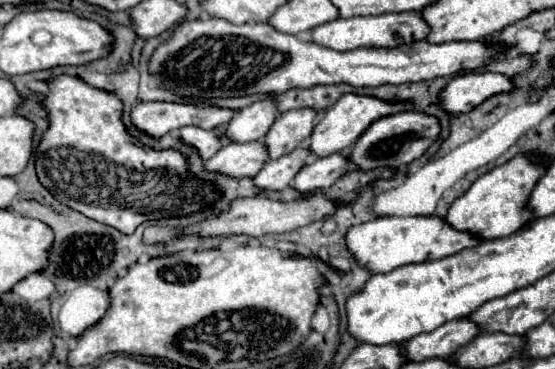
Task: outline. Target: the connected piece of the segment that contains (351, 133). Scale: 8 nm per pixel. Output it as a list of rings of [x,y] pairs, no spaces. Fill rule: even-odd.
[[[345,94],[335,102],[335,106],[329,106],[327,112],[323,114],[323,118],[315,124],[315,128],[311,132],[309,150],[319,158],[331,156],[335,152],[345,152],[345,148],[351,148],[353,140],[357,140],[357,136],[361,136],[361,132],[365,132],[365,128],[369,128],[369,124],[373,124],[373,120],[379,120],[381,116],[389,116],[389,114],[401,112],[401,110],[409,110],[409,108],[397,108],[397,104],[381,104],[381,100],[373,100],[369,96]]]

